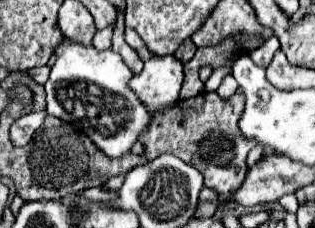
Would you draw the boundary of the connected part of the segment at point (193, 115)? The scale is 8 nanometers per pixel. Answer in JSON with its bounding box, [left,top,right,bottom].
[139,93,257,195]

